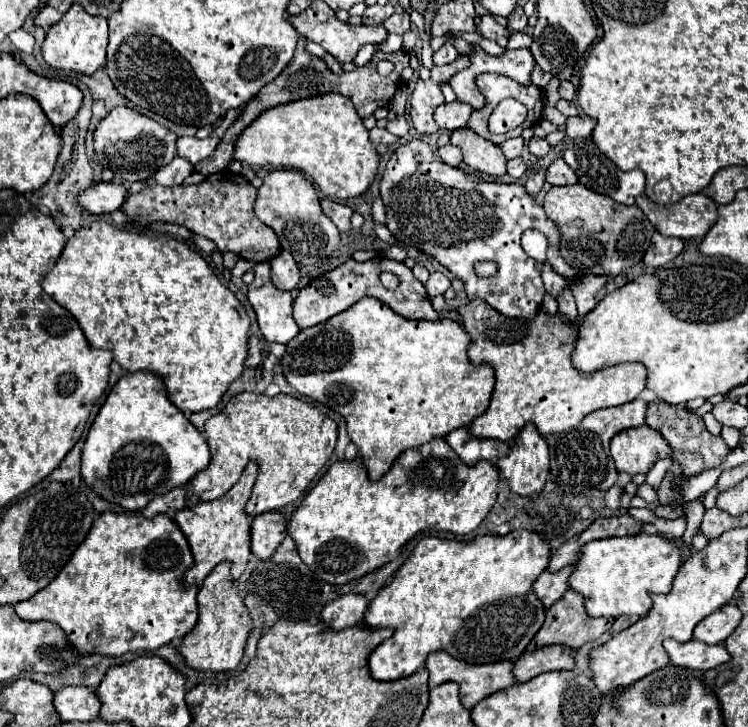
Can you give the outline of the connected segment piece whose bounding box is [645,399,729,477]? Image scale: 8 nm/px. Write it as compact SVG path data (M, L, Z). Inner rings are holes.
M653 399L647 407L645 423L653 425L653 429L657 429L657 431L661 431L661 435L665 435L665 439L673 447L673 461L677 461L683 467L685 477L691 477L693 473L699 471L699 469L691 471L689 467L717 467L717 465L721 465L721 459L725 459L729 453L729 447L725 445L725 441L721 437L711 435L705 429L703 419L685 407L671 405L661 399Z

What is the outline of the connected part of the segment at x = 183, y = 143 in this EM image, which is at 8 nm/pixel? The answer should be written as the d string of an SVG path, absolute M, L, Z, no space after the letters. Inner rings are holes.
M227 119L227 125L225 125L225 127L221 125L219 129L215 129L207 139L179 137L179 141L177 141L177 153L179 153L179 157L187 159L187 161L193 163L193 165L199 163L201 159L207 159L207 157L215 151L215 147L219 145L219 141L221 141L221 137L225 135L229 123L231 123L231 119Z

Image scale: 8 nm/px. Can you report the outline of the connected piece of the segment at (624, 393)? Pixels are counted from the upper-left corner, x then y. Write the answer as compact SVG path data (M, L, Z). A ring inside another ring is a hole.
M473 299L459 313L465 331L471 335L469 359L489 363L497 379L489 409L469 425L475 437L511 441L527 421L535 423L541 435L561 433L581 423L591 411L625 405L645 389L647 369L641 363L621 363L597 373L577 371L571 363L571 353L579 325L559 313L547 315L541 309L533 319L509 319L483 299Z

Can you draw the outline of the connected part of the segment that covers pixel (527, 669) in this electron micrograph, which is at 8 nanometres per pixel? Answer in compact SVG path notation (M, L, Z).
M549 645L541 647L533 653L525 653L515 661L515 677L519 681L529 681L547 671L569 671L575 667L573 649L565 645Z

